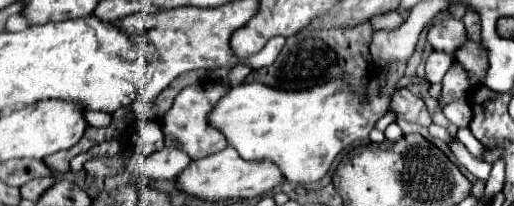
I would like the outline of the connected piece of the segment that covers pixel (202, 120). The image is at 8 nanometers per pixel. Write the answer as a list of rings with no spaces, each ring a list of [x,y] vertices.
[[[200,82],[194,86],[186,86],[174,100],[172,108],[162,118],[162,132],[164,136],[170,136],[176,142],[176,148],[190,156],[190,160],[198,160],[204,156],[210,156],[214,152],[220,152],[226,148],[224,134],[218,132],[214,126],[210,126],[210,112],[216,108],[218,100],[226,96],[230,86],[222,86],[218,82]]]

